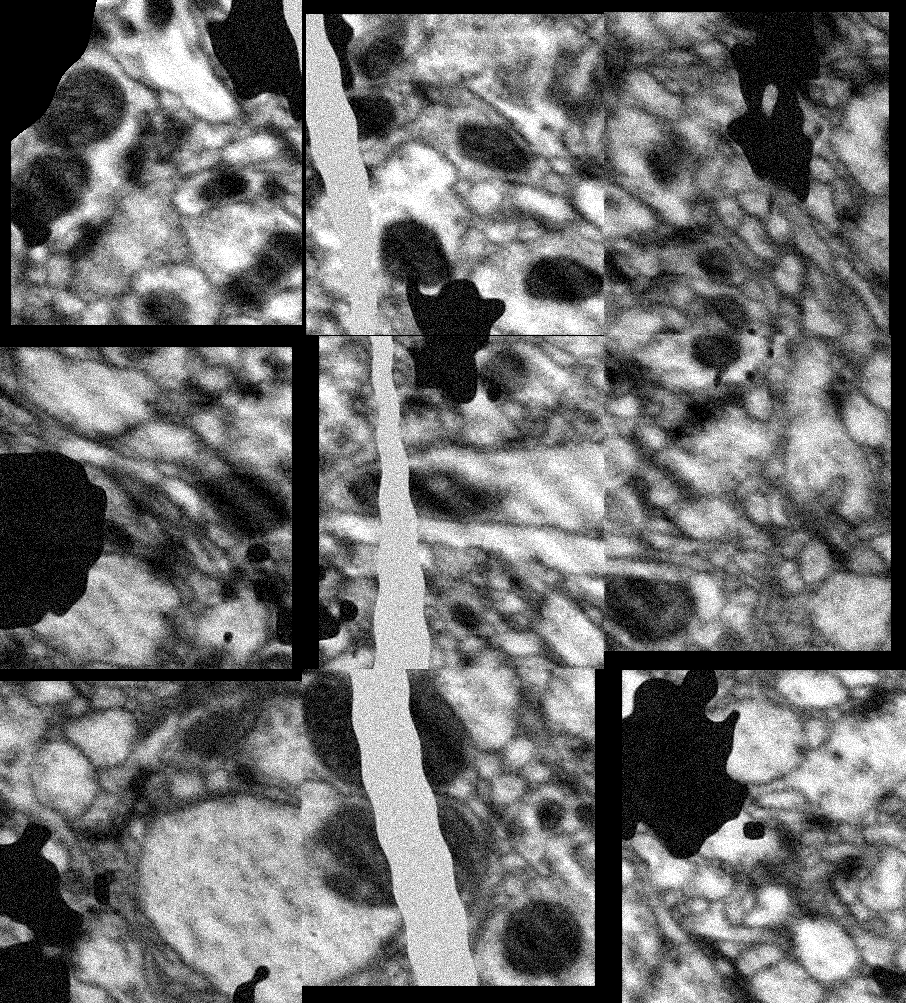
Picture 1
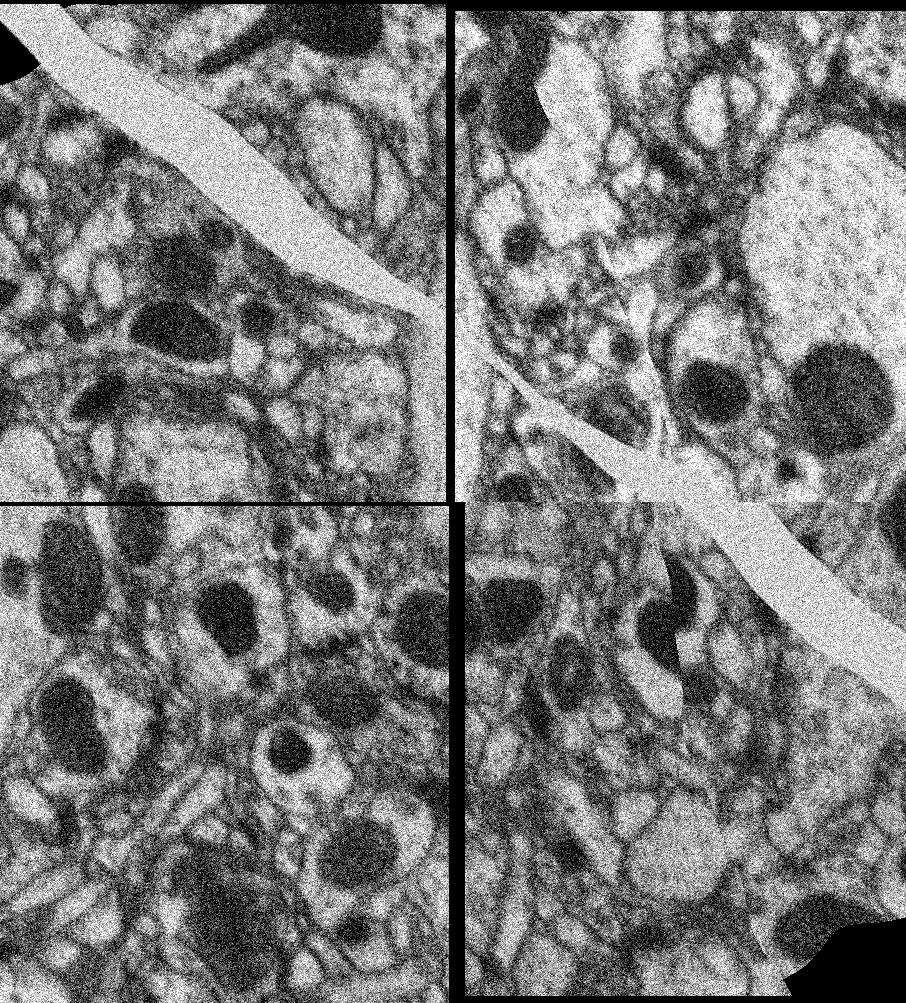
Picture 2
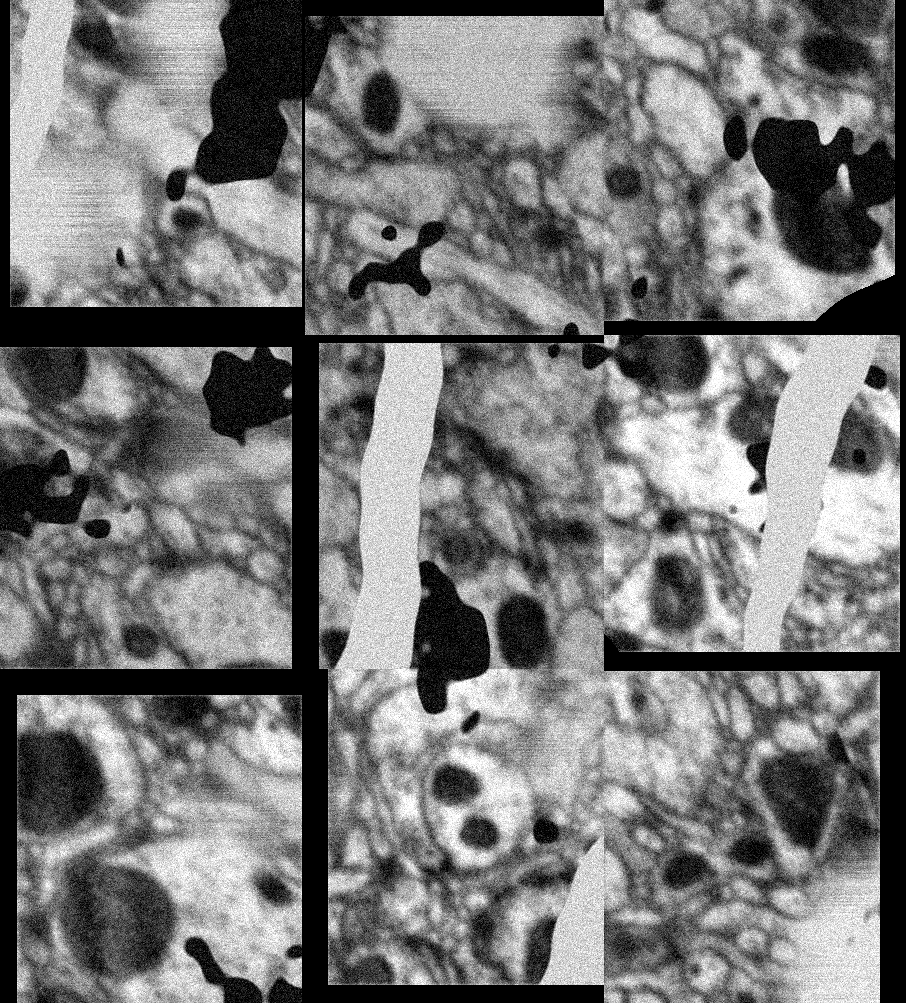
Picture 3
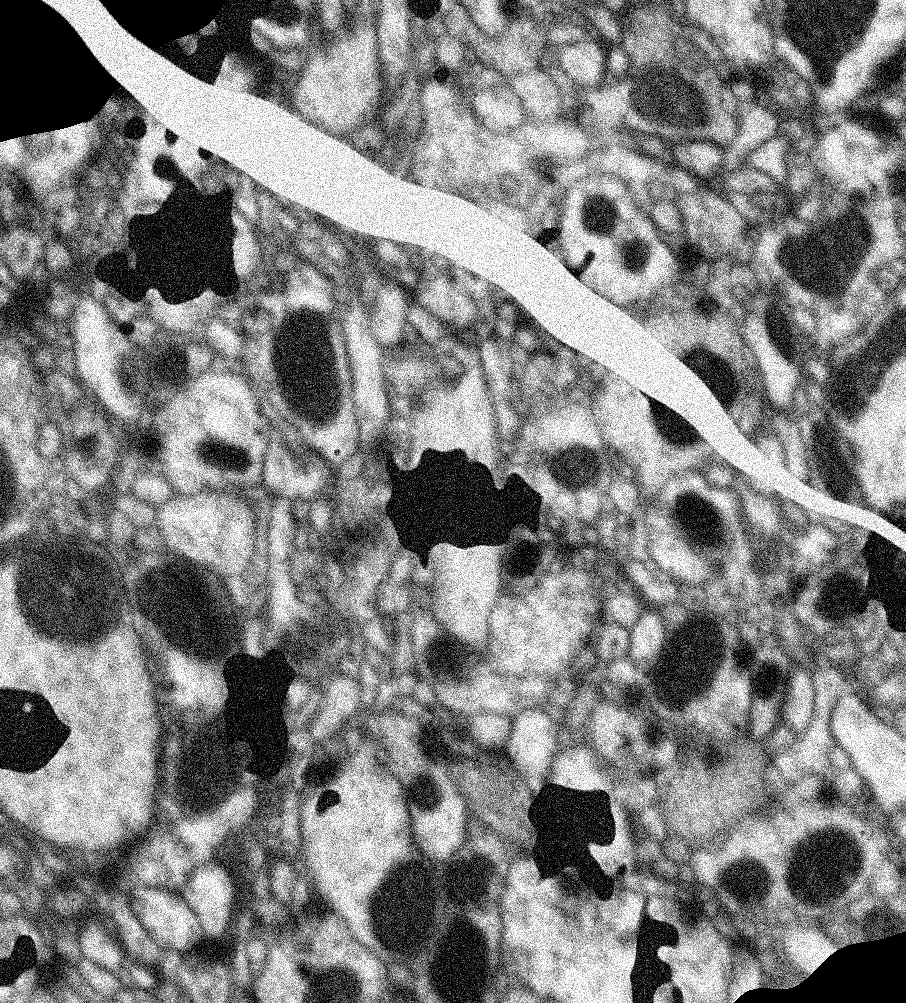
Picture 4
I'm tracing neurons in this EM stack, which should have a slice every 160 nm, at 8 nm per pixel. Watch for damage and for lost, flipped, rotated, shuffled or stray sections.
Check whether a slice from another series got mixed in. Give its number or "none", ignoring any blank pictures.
none

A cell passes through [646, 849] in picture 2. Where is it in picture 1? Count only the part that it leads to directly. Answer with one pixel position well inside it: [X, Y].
[754, 740]

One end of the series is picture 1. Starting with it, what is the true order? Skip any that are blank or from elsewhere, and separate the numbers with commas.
1, 4, 3, 2

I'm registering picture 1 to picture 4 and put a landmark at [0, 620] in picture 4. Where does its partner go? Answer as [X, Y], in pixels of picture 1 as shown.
[332, 925]

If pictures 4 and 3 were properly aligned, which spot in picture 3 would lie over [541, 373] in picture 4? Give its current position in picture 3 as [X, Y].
[583, 816]

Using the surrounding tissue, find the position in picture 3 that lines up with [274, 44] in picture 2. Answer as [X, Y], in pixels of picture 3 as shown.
[759, 242]

